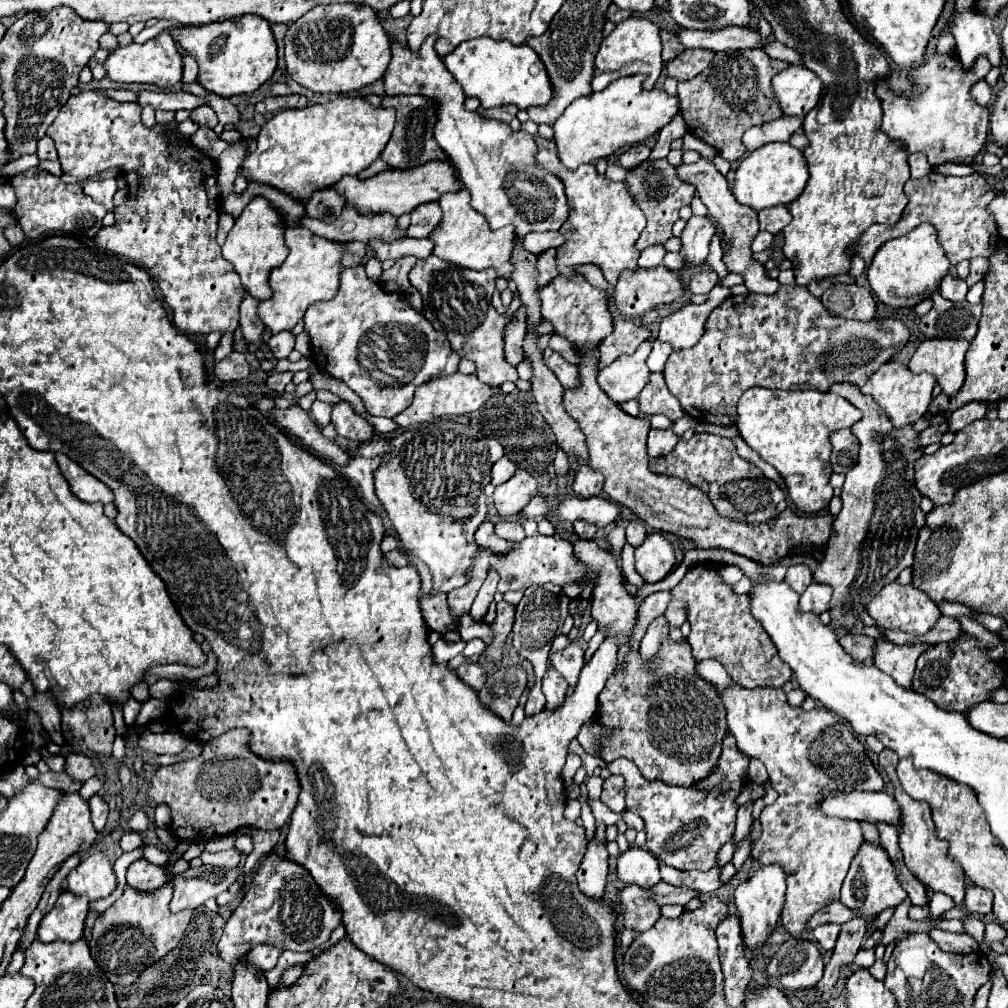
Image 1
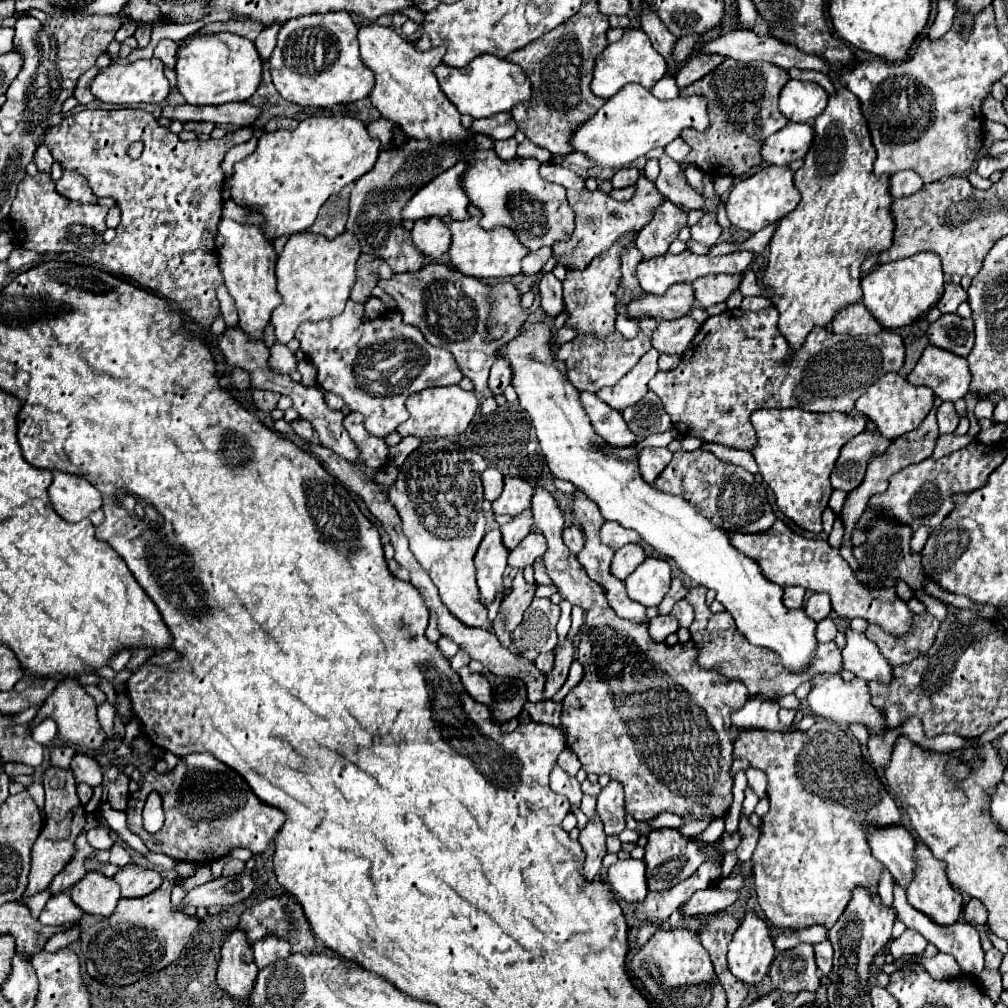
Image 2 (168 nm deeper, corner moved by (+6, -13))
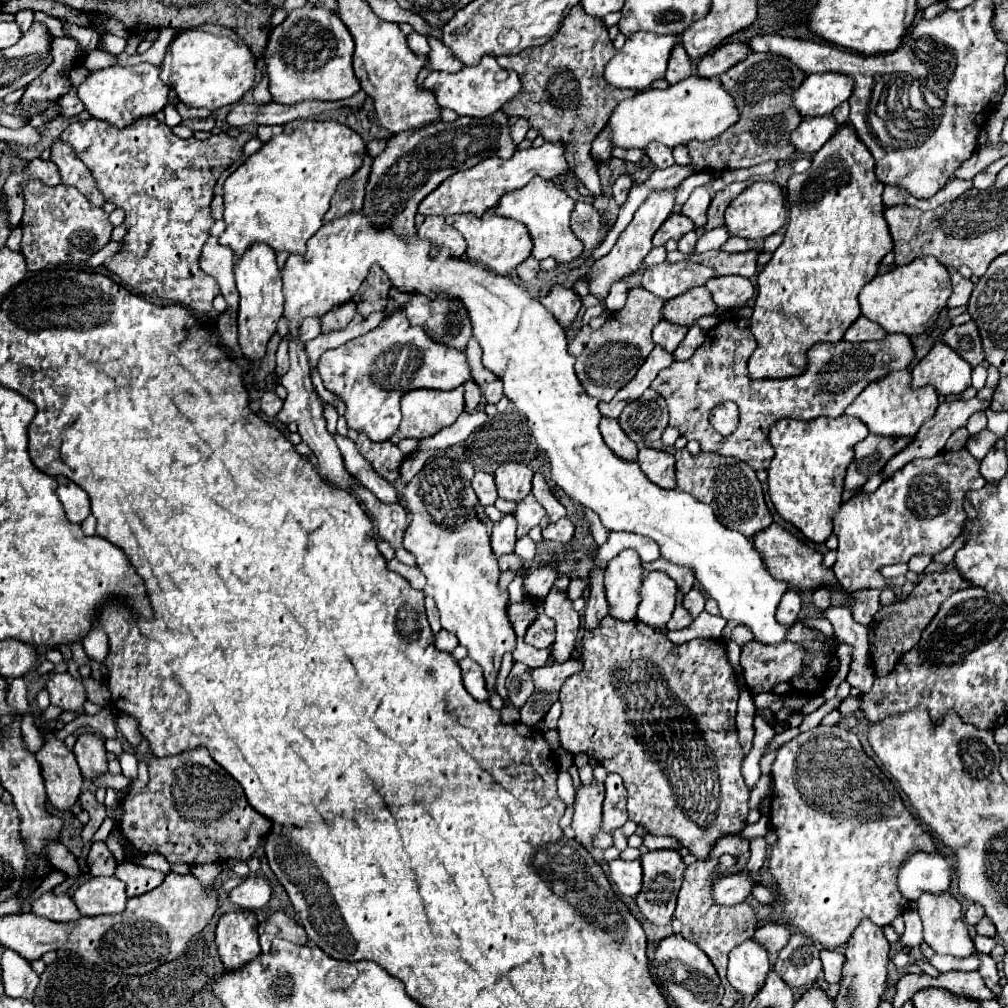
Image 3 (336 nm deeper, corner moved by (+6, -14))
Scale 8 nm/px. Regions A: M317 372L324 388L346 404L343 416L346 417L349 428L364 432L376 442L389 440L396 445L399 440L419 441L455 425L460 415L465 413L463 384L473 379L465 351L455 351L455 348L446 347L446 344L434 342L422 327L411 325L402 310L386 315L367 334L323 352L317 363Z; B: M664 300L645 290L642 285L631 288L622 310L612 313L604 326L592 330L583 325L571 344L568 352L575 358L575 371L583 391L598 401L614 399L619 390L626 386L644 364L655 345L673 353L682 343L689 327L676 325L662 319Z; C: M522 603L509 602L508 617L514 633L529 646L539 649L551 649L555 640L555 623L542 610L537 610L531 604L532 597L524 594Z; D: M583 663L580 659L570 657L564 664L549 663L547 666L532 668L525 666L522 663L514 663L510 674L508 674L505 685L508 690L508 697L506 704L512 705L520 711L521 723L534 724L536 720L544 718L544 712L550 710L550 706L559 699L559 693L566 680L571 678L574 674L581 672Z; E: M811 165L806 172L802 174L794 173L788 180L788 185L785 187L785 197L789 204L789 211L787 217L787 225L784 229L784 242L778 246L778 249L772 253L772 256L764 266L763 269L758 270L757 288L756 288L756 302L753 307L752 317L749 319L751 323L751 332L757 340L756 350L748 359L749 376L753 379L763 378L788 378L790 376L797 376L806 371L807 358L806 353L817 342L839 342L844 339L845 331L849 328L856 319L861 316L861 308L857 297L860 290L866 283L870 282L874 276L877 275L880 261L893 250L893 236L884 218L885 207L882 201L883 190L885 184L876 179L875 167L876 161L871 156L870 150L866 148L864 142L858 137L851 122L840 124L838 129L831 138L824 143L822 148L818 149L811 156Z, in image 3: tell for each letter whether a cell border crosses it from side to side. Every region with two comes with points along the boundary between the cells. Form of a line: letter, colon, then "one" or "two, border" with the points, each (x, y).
A: two, border (462, 386), (449, 390), (416, 388), (407, 391), (400, 399), (401, 420), (389, 439)
B: two, border (663, 319), (651, 330), (650, 337), (654, 345)
C: two, border (538, 610), (525, 629), (523, 636)
D: two, border (531, 669), (529, 675), (533, 689), (519, 710)
E: one

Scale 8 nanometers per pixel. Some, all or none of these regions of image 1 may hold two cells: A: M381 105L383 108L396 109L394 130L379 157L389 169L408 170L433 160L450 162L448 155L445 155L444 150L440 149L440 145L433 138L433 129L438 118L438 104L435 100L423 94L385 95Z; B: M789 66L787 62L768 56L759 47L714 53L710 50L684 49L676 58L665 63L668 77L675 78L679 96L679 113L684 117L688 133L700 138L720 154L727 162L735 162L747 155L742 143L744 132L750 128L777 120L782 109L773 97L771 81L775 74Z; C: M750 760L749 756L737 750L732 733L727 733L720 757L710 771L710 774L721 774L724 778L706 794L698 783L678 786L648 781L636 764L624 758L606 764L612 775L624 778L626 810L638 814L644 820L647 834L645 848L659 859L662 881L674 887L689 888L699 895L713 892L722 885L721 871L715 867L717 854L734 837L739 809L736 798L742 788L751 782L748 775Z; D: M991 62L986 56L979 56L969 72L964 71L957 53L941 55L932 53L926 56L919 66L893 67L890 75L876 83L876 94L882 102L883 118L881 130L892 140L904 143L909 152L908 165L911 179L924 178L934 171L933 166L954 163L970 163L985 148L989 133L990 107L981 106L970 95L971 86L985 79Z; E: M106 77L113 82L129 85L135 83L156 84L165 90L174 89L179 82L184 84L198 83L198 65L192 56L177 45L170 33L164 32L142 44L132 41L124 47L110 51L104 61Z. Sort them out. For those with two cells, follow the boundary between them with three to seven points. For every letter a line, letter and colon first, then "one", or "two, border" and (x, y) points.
A: one
B: two, border (715, 53), (710, 63), (697, 75), (679, 83)
C: two, border (659, 859), (677, 869), (697, 868), (707, 870), (714, 867)
D: two, border (909, 153), (915, 151), (922, 152), (932, 166)
E: two, border (179, 47), (178, 51), (182, 55), (183, 61), (182, 82)

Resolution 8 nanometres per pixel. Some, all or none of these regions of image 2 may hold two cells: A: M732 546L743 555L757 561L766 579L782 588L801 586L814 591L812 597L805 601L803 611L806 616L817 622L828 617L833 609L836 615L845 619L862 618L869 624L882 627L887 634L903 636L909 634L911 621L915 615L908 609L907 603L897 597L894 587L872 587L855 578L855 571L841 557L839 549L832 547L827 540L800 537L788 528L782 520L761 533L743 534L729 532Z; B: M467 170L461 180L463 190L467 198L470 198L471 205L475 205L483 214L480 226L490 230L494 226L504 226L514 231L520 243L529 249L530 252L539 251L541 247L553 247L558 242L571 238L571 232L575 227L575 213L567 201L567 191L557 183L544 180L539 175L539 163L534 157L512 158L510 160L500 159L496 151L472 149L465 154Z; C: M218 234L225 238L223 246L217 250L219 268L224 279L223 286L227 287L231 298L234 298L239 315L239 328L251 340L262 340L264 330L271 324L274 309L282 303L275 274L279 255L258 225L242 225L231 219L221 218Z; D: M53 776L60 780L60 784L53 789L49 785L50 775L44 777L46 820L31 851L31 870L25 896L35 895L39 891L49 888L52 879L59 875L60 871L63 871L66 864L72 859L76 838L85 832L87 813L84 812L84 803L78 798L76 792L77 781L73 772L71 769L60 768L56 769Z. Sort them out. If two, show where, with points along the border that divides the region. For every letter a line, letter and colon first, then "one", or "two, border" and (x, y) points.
A: two, border (814, 592), (825, 592), (828, 595), (832, 608)
B: one
C: one
D: one

